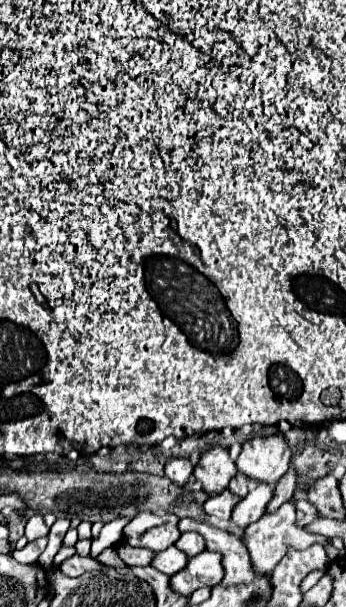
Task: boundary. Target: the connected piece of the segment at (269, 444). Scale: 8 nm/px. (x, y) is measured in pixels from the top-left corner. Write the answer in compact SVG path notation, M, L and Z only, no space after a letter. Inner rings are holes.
M282 433L268 437L252 437L244 441L236 459L238 471L254 481L277 483L288 471L292 451Z

